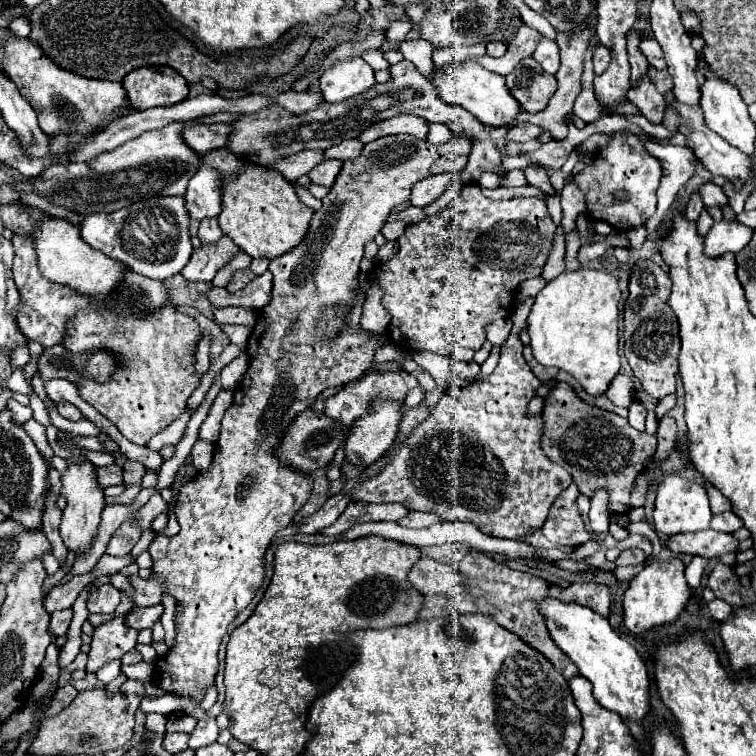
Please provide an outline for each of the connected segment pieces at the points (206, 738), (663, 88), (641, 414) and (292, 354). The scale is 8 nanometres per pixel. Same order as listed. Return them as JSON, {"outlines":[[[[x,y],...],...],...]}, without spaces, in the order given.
{"outlines":[[[[206,716],[206,718],[198,720],[196,730],[190,734],[188,746],[190,746],[190,748],[210,746],[210,744],[214,744],[214,742],[218,740],[218,734],[220,734],[220,728],[218,728],[214,716]]],[[[648,66],[648,80],[656,86],[660,94],[666,94],[672,90],[672,78],[668,70],[656,70],[654,66]]],[[[632,402],[630,404],[630,414],[628,414],[628,422],[632,424],[632,428],[636,430],[644,430],[644,420],[646,420],[646,408],[640,402]]],[[[462,132],[456,135],[458,138],[452,138],[448,144],[440,144],[440,146],[430,144],[428,140],[414,140],[414,138],[410,138],[410,136],[402,136],[402,134],[398,134],[398,136],[384,136],[384,138],[378,138],[378,140],[370,142],[370,144],[366,144],[364,150],[362,150],[362,154],[360,154],[356,160],[344,162],[344,166],[342,166],[342,170],[340,170],[340,174],[338,174],[338,178],[336,178],[336,184],[330,188],[330,194],[322,200],[324,206],[314,214],[314,218],[312,218],[312,222],[310,222],[310,230],[308,230],[304,242],[302,242],[300,246],[296,246],[294,250],[290,250],[290,254],[284,254],[284,256],[280,256],[280,258],[270,260],[270,272],[274,274],[272,300],[262,308],[262,312],[258,312],[258,322],[256,322],[256,326],[254,326],[254,330],[252,330],[252,334],[250,334],[250,338],[248,338],[246,352],[248,352],[248,356],[250,356],[250,368],[248,368],[248,372],[244,374],[242,382],[238,382],[238,388],[234,390],[234,404],[226,410],[226,414],[224,414],[224,418],[222,418],[222,430],[220,430],[220,438],[218,438],[218,442],[216,442],[216,446],[214,446],[212,466],[210,466],[208,470],[198,472],[190,482],[186,482],[186,484],[180,488],[178,502],[176,502],[176,508],[174,508],[176,518],[178,518],[178,524],[180,524],[180,532],[178,532],[176,536],[172,536],[172,538],[168,538],[168,536],[156,536],[156,538],[152,540],[152,544],[150,544],[150,548],[148,548],[148,552],[150,552],[150,556],[152,556],[152,560],[154,560],[152,576],[146,578],[146,580],[142,580],[140,576],[132,576],[132,578],[130,578],[130,584],[132,584],[134,590],[136,590],[136,596],[134,596],[134,604],[136,604],[136,606],[140,606],[140,604],[142,604],[142,606],[154,606],[154,604],[160,604],[160,602],[162,602],[162,594],[170,594],[170,596],[172,596],[174,600],[178,600],[178,604],[182,606],[182,612],[178,612],[178,614],[174,616],[174,624],[176,624],[174,648],[172,648],[170,652],[166,652],[164,656],[160,656],[160,658],[154,662],[156,670],[154,670],[152,682],[156,682],[156,684],[166,692],[166,694],[180,696],[180,698],[190,698],[190,700],[196,700],[196,704],[200,704],[202,698],[204,698],[204,694],[206,694],[206,690],[208,690],[210,686],[214,686],[214,678],[216,678],[216,672],[218,672],[218,648],[220,648],[222,636],[226,634],[228,624],[238,616],[240,610],[244,610],[244,608],[252,602],[256,590],[260,588],[262,578],[264,578],[264,552],[266,552],[266,548],[270,546],[274,534],[276,534],[278,530],[286,528],[286,526],[294,520],[294,514],[296,514],[296,512],[306,504],[306,500],[310,498],[310,492],[312,492],[312,476],[310,476],[310,474],[304,474],[304,472],[298,472],[298,470],[294,470],[294,468],[290,468],[290,466],[284,466],[278,458],[274,458],[272,452],[274,452],[276,444],[278,444],[280,438],[286,434],[286,430],[288,430],[288,426],[292,424],[292,420],[294,420],[302,410],[310,408],[310,404],[312,404],[312,402],[314,402],[314,400],[316,400],[316,398],[318,398],[326,388],[338,388],[338,386],[348,384],[350,380],[356,380],[356,378],[364,376],[364,374],[372,368],[372,362],[374,362],[374,354],[376,354],[376,350],[382,348],[382,346],[388,342],[388,340],[384,338],[384,334],[372,334],[372,332],[366,332],[360,324],[348,324],[348,320],[344,320],[344,326],[342,326],[342,330],[340,330],[340,334],[338,334],[336,338],[324,338],[322,334],[316,332],[316,326],[318,326],[318,322],[320,322],[320,318],[322,318],[322,308],[324,308],[324,306],[338,306],[338,308],[340,308],[340,306],[342,306],[342,308],[348,306],[348,312],[350,312],[350,310],[356,306],[356,298],[358,298],[358,274],[360,274],[360,260],[362,260],[362,256],[364,256],[364,242],[372,240],[372,238],[382,230],[382,226],[386,224],[386,218],[390,216],[390,210],[392,210],[394,206],[404,204],[404,202],[410,200],[410,188],[412,188],[416,182],[420,182],[422,178],[426,178],[426,176],[430,176],[430,174],[438,174],[438,172],[460,172],[460,170],[466,166],[466,162],[468,162],[468,154],[470,154],[470,150],[472,150],[472,142],[477,137],[467,132]]]]}

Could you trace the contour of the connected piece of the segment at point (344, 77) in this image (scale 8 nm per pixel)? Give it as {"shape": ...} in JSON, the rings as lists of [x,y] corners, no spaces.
{"shape":[[[362,58],[340,62],[320,76],[320,90],[326,102],[342,102],[376,84],[374,70]]]}

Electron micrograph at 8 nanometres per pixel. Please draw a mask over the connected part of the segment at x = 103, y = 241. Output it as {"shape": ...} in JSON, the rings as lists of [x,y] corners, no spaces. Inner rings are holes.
{"shape":[[[158,196],[150,200],[140,200],[112,214],[90,214],[80,226],[82,238],[92,248],[102,250],[110,258],[124,262],[136,274],[154,280],[170,278],[186,266],[194,250],[188,230],[190,230],[190,216],[184,206],[184,198],[176,196],[174,198]]]}

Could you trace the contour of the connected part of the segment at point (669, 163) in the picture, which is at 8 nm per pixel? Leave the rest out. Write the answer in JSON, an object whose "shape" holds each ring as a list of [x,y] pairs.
{"shape":[[[646,142],[646,148],[656,160],[660,160],[660,166],[662,166],[662,180],[660,180],[660,188],[656,194],[658,196],[656,214],[646,224],[648,230],[654,232],[658,224],[662,222],[662,218],[666,216],[672,202],[676,200],[676,192],[694,174],[696,160],[694,160],[694,152],[690,152],[690,148],[686,146],[672,146],[672,144],[660,146],[654,142]]]}

